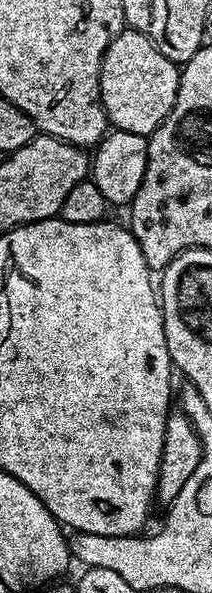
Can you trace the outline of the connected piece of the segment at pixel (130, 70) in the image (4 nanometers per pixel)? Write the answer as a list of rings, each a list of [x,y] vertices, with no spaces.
[[[127,27],[108,46],[100,66],[100,98],[106,119],[115,129],[149,138],[178,101],[179,65],[174,64],[144,34]]]

